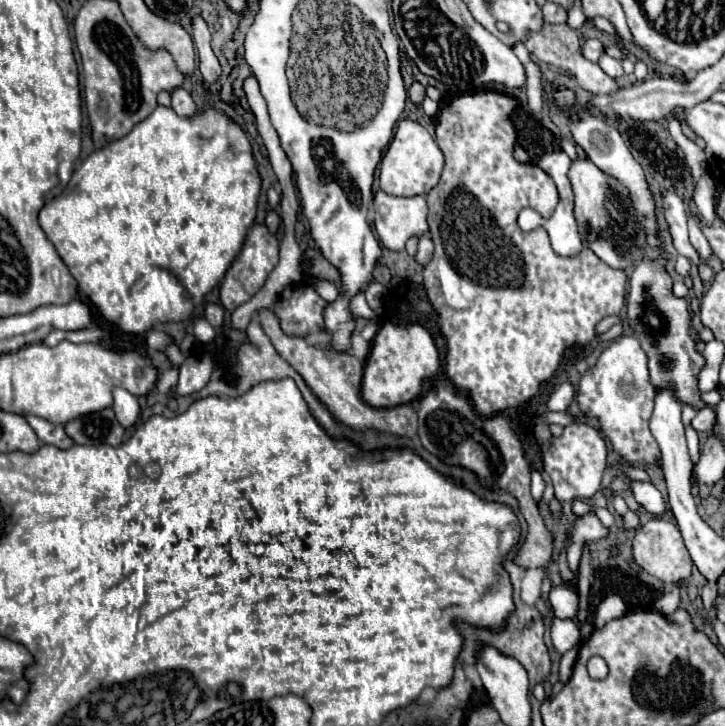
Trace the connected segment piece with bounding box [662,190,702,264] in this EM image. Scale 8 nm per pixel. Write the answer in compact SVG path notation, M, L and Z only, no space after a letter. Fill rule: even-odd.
M662 190L662 214L668 224L668 230L672 236L672 246L676 248L676 252L690 258L694 264L700 264L702 260L688 240L688 228L686 228L688 216L684 210L684 202L670 190Z

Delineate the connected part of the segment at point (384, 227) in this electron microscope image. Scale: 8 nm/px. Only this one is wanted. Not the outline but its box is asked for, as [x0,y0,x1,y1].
[374,190,428,250]

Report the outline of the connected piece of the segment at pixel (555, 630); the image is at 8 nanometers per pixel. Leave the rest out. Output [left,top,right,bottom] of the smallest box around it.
[552,620,580,654]

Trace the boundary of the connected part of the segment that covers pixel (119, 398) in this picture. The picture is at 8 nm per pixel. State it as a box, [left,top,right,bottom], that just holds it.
[112,388,140,428]

